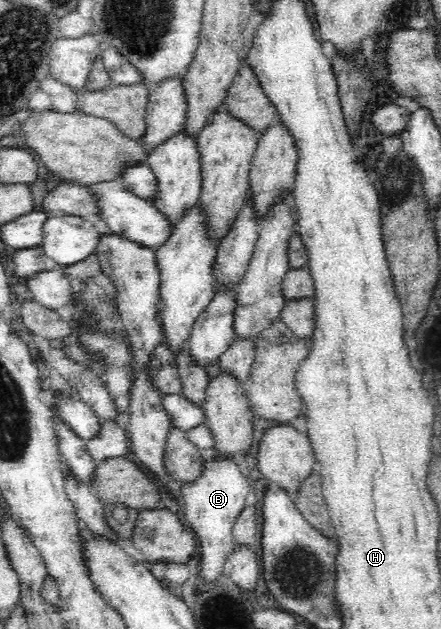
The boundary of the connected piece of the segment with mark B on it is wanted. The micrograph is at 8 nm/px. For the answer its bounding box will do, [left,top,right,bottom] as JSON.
[180,449,249,582]

